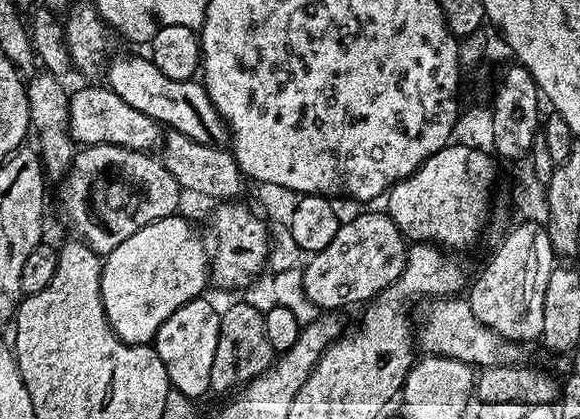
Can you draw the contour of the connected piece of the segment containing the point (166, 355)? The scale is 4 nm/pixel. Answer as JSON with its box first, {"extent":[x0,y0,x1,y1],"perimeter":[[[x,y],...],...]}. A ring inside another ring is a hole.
{"extent":[153,296,219,400],"perimeter":[[[203,296],[189,300],[161,324],[153,339],[155,351],[165,364],[165,372],[169,372],[171,389],[192,400],[199,400],[203,393],[211,390],[215,342],[219,338],[217,322],[212,314]]]}

